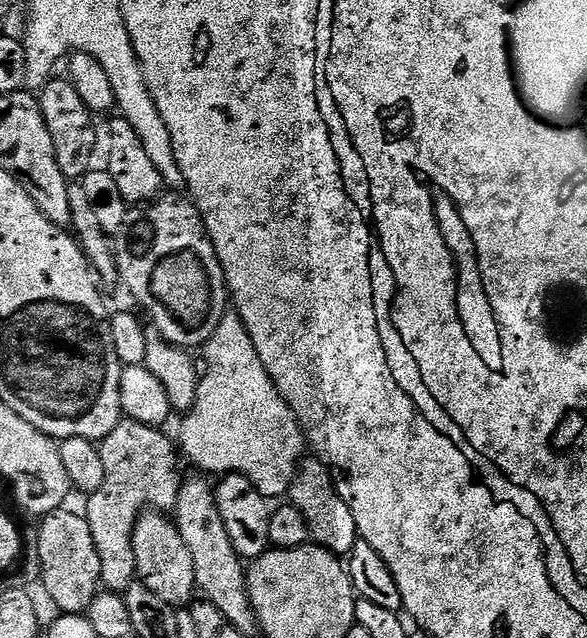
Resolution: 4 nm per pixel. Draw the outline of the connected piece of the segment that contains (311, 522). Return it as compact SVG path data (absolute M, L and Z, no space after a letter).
M308 458L301 463L296 477L292 479L292 485L288 488L288 496L290 503L302 514L302 518L306 518L308 535L315 543L341 558L351 554L358 539L354 514L350 514L350 506L342 502L336 492L336 484L332 481L332 473L321 460Z

